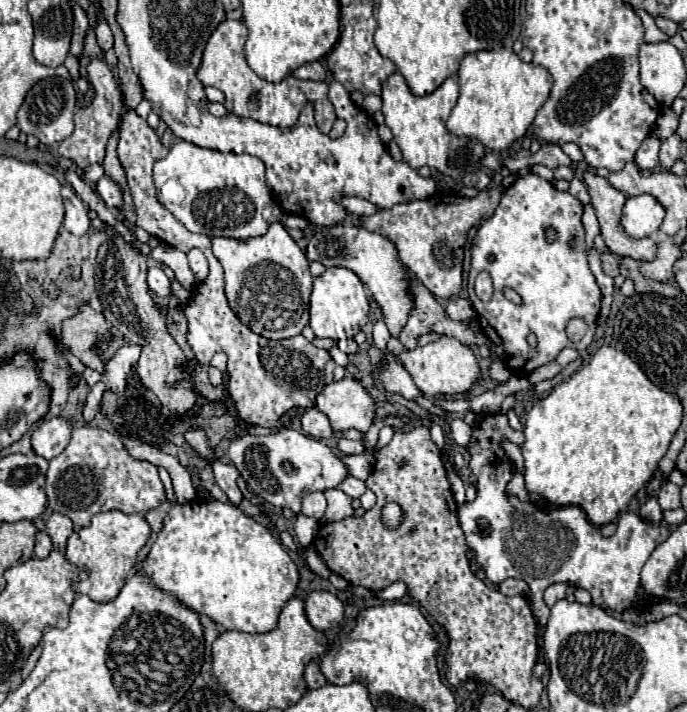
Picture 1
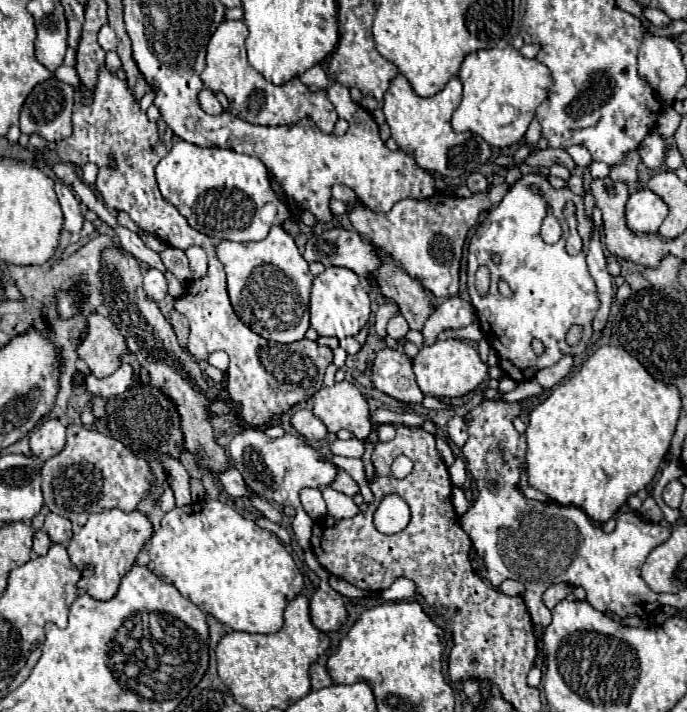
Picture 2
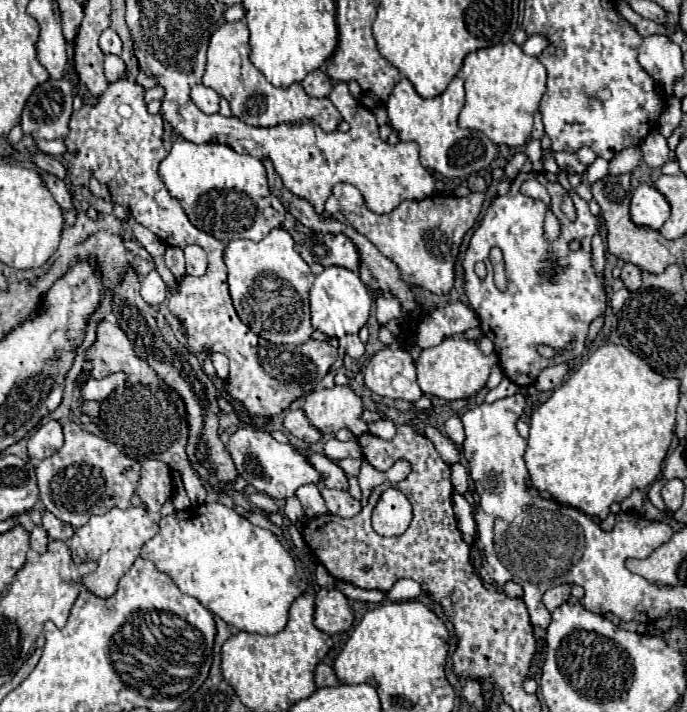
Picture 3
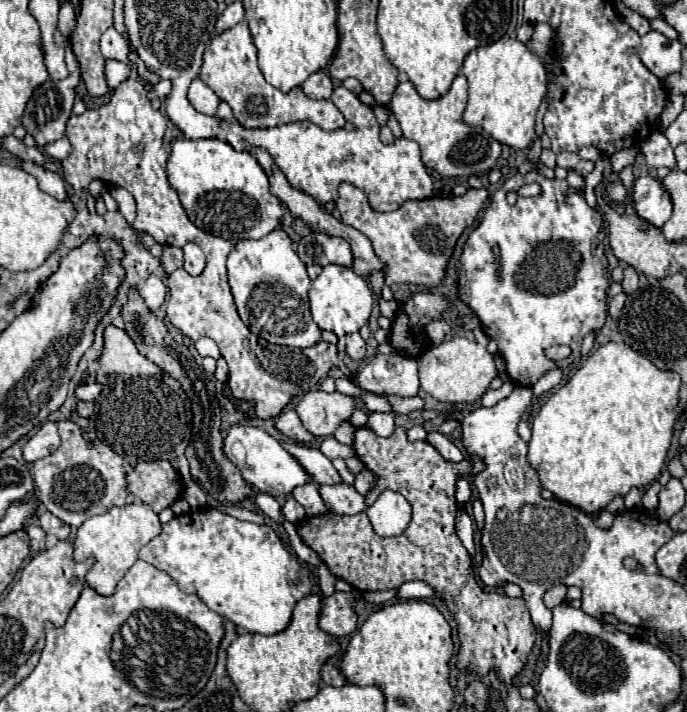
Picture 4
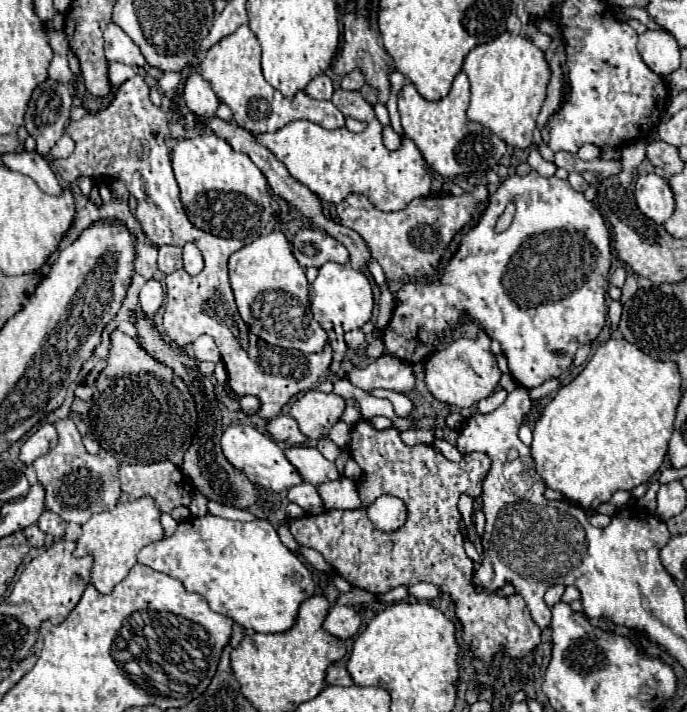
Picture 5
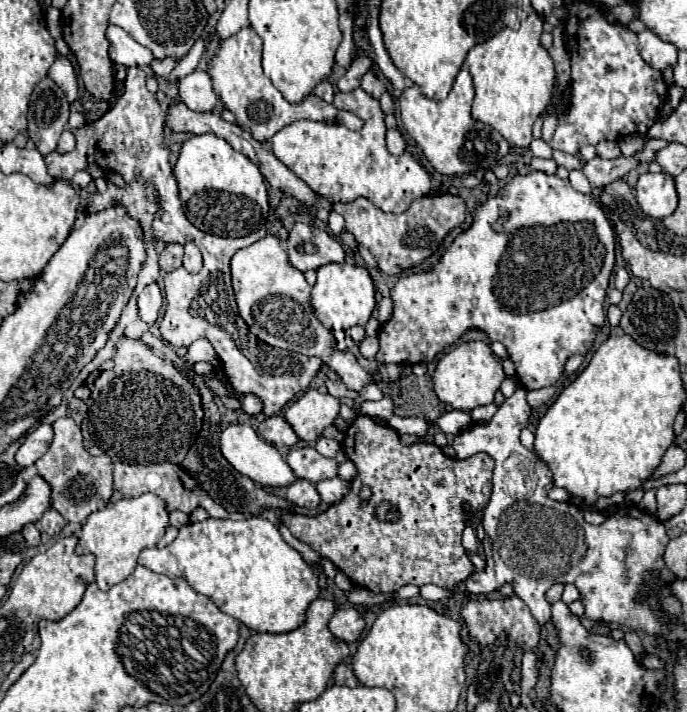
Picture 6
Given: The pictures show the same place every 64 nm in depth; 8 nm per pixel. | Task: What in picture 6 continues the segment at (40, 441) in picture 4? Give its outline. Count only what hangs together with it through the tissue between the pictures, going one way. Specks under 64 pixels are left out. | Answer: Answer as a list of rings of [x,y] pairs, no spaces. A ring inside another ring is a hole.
[[[40,424],[34,432],[26,434],[20,450],[16,452],[16,462],[18,466],[26,468],[26,466],[32,466],[36,464],[36,460],[48,450],[50,442],[52,442],[52,428],[48,424]]]

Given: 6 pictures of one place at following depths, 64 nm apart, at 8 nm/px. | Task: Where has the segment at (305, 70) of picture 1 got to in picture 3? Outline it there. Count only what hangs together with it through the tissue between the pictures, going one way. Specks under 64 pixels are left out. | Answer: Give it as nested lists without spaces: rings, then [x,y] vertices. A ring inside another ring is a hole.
[[[314,70],[302,80],[302,86],[312,98],[326,98],[332,90],[332,80],[322,70]]]

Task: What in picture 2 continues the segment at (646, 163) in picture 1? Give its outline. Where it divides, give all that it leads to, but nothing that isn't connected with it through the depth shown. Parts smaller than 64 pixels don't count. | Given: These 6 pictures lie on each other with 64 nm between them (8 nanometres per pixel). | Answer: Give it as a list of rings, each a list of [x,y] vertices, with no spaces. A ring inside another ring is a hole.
[[[652,130],[652,132],[642,140],[638,152],[640,152],[642,162],[644,162],[648,168],[652,168],[652,170],[654,170],[654,168],[660,168],[660,166],[664,164],[664,156],[666,156],[666,142],[664,142],[664,138],[662,138],[656,130]]]

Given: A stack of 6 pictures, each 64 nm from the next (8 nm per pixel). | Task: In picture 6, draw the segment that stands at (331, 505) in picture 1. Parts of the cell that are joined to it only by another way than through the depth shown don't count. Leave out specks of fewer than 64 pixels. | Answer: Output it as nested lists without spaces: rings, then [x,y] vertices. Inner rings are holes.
[[[330,478],[330,480],[322,480],[322,482],[316,482],[314,484],[318,494],[322,496],[322,500],[326,504],[334,504],[334,502],[340,502],[344,498],[344,494],[348,492],[348,482],[340,480],[340,478]]]

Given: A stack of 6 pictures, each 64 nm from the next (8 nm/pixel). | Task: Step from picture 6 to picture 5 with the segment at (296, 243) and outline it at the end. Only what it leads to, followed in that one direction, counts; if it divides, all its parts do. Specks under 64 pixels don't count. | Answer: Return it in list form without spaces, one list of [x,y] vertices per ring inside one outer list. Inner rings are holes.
[[[300,228],[292,240],[294,258],[302,268],[320,268],[326,262],[348,264],[348,252],[344,244],[318,228]]]

